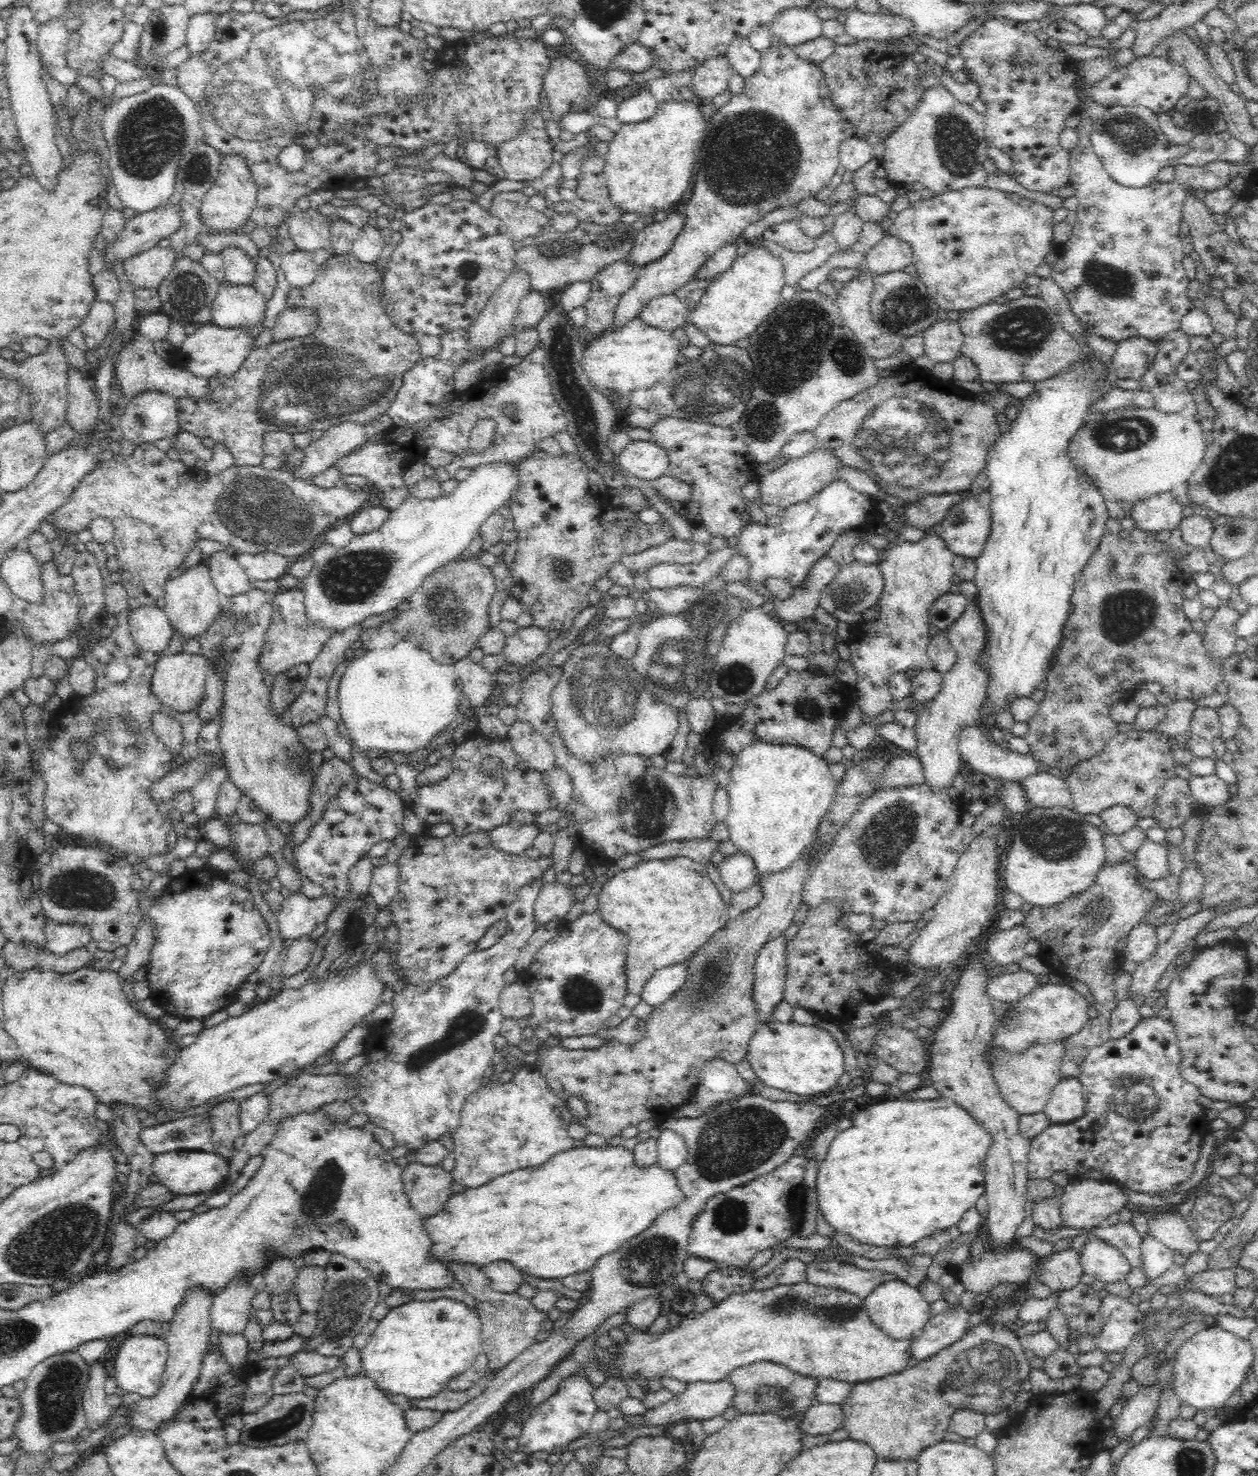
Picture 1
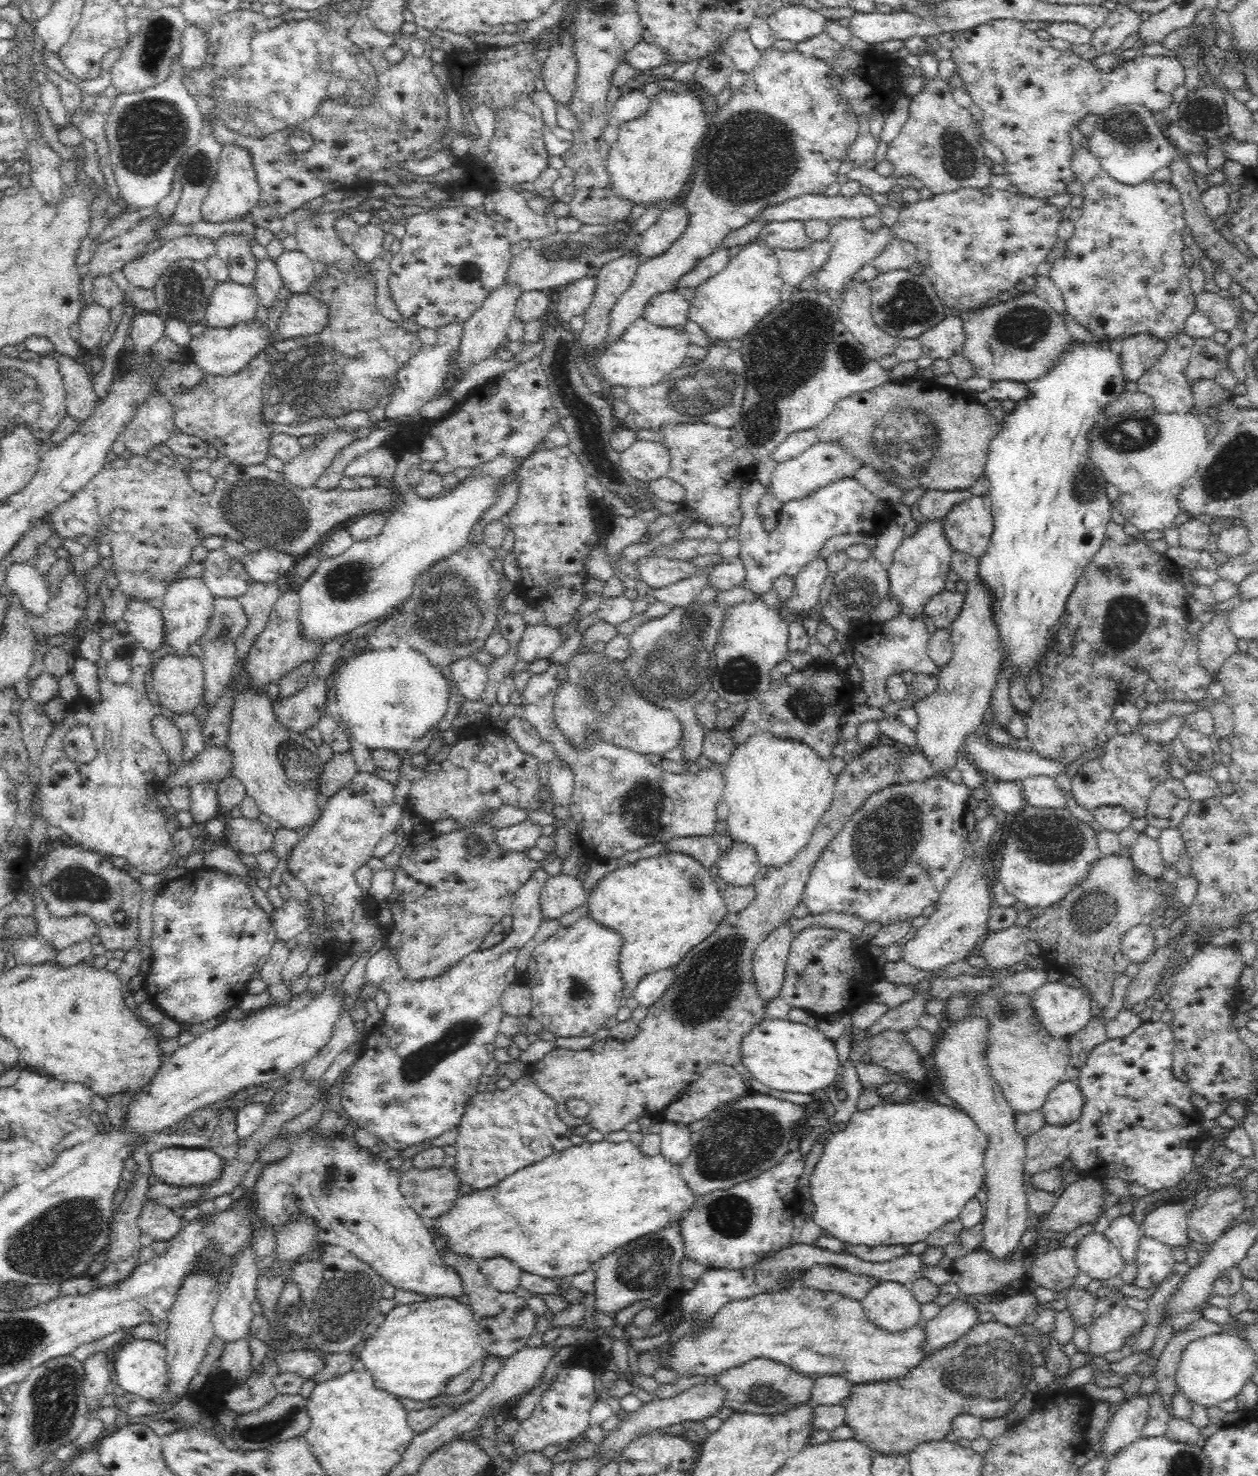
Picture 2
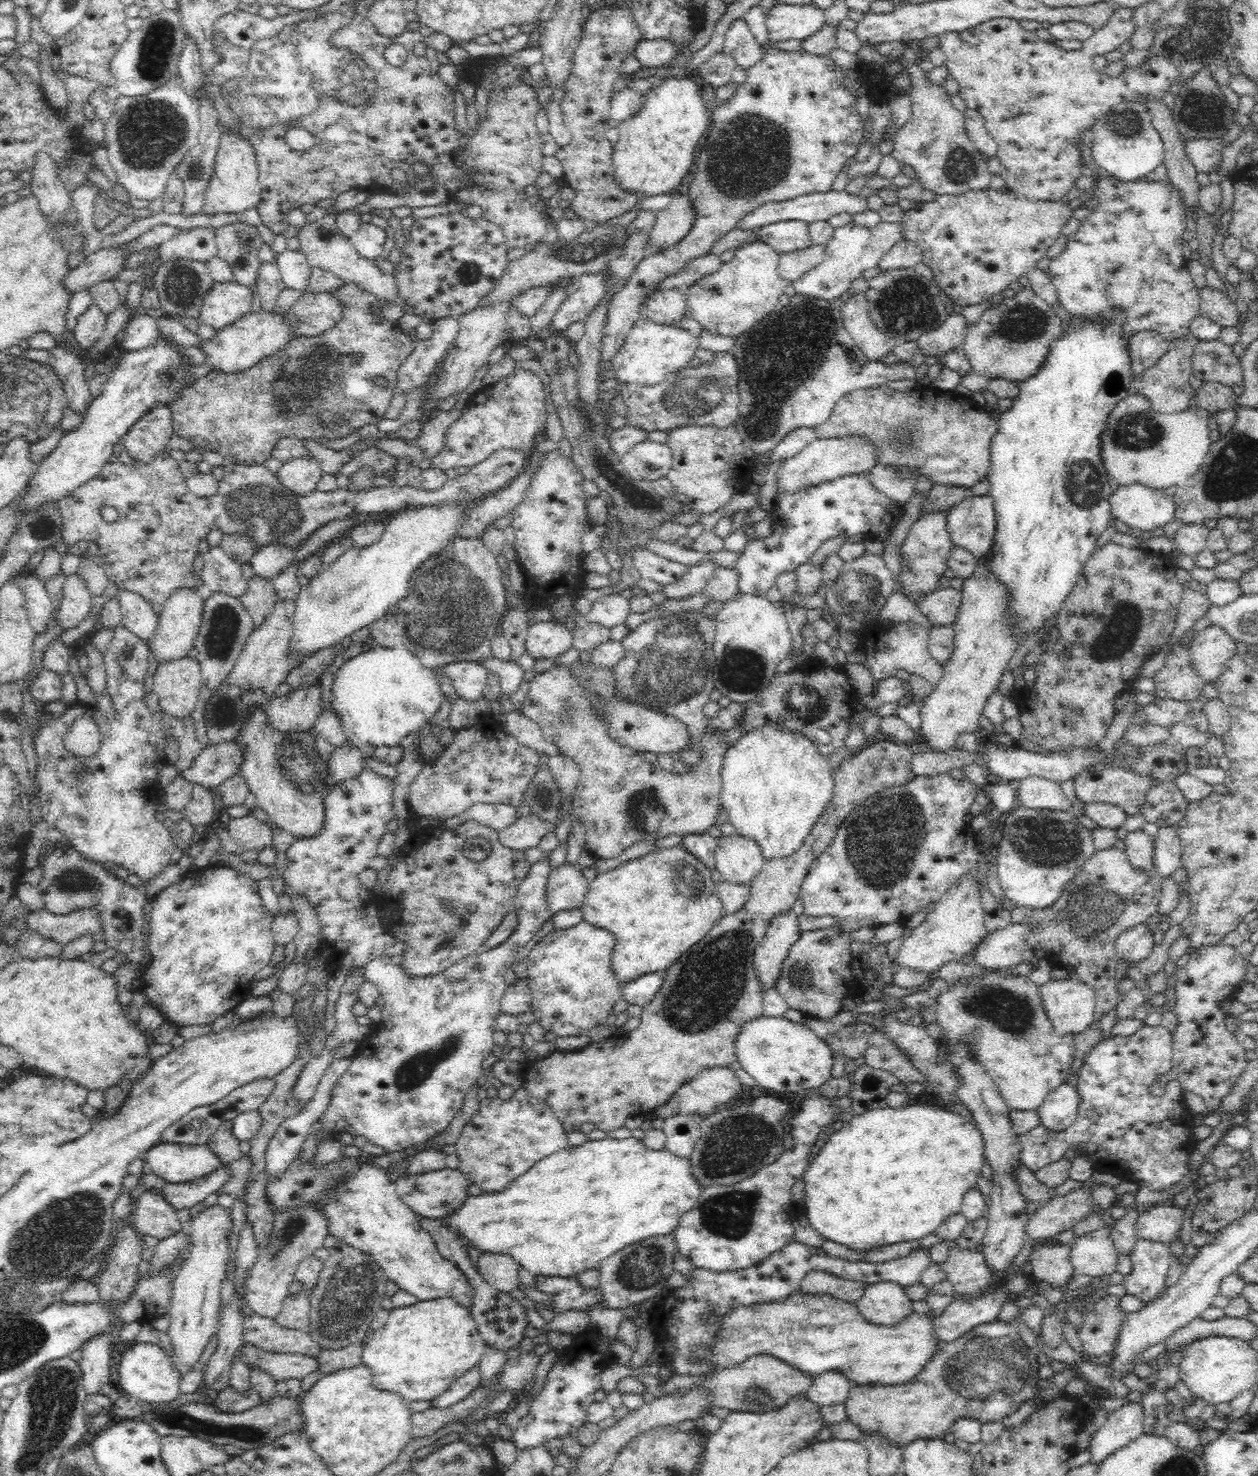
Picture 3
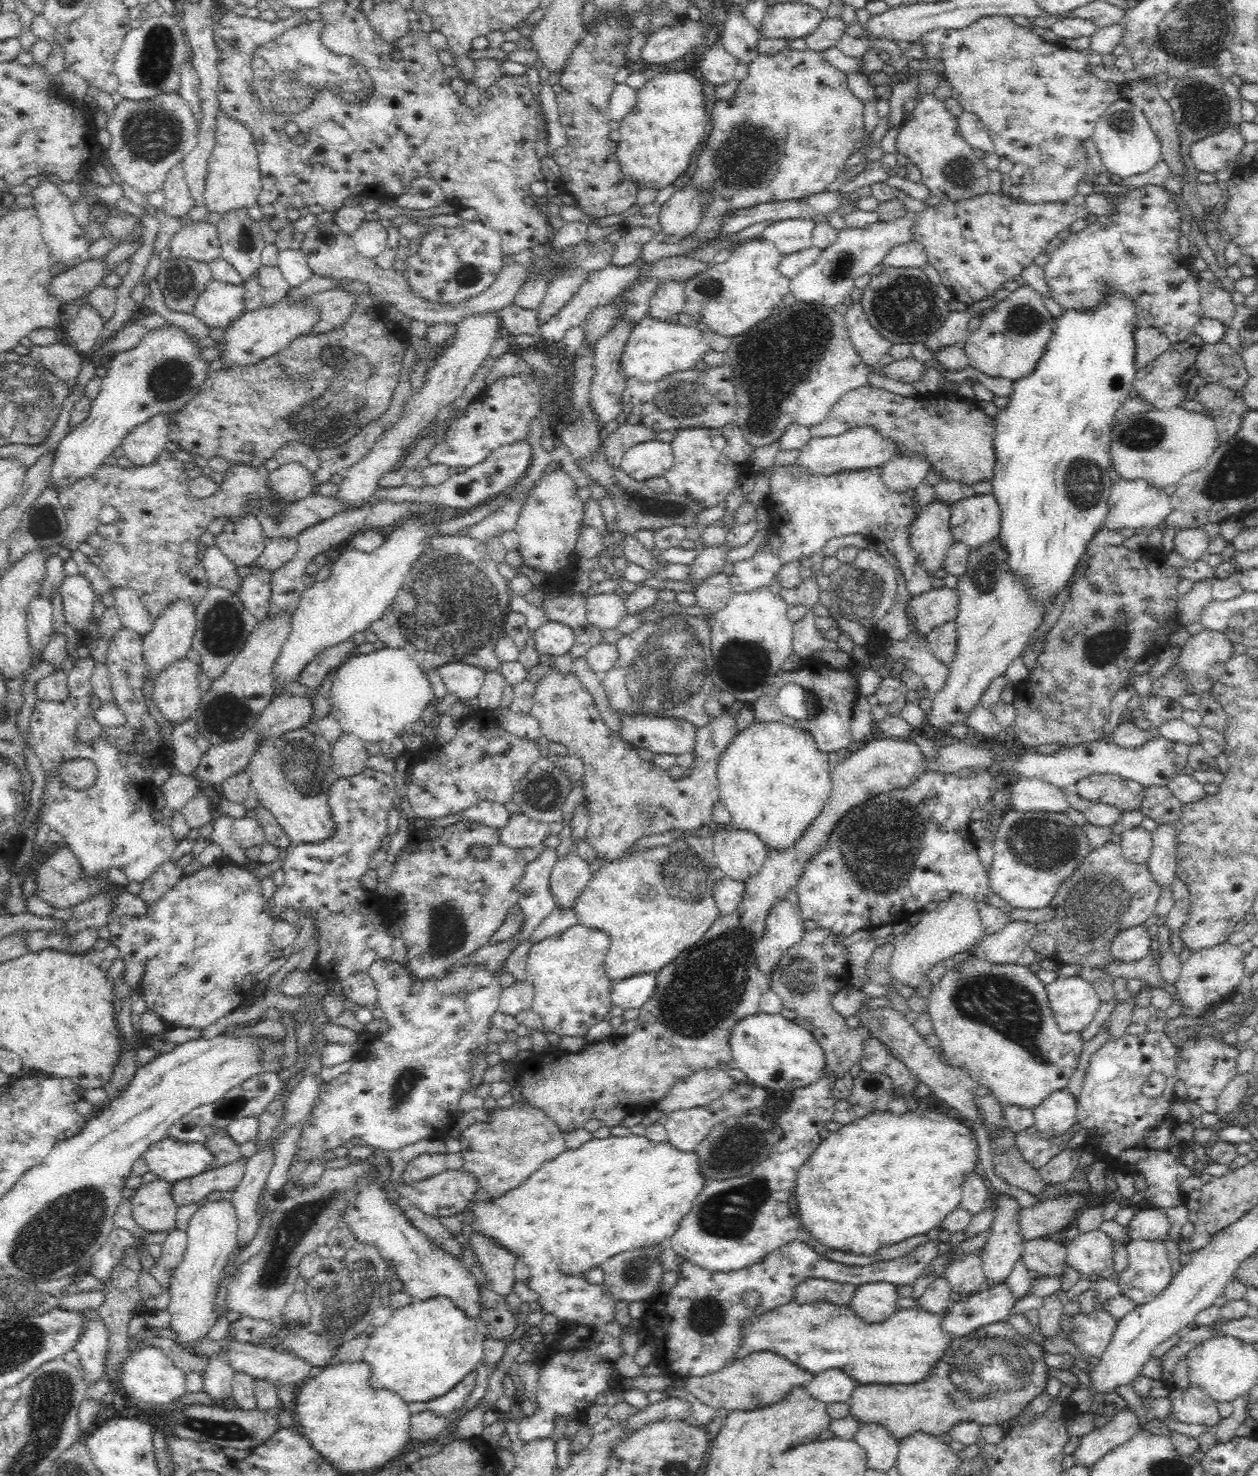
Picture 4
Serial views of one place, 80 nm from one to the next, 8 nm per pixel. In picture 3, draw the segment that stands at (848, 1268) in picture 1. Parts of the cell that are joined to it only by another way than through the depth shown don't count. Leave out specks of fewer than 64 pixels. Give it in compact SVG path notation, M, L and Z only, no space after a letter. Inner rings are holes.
M812 1270L801 1280L799 1292L801 1294L827 1294L836 1300L855 1303L863 1293L864 1282L838 1278L835 1274Z

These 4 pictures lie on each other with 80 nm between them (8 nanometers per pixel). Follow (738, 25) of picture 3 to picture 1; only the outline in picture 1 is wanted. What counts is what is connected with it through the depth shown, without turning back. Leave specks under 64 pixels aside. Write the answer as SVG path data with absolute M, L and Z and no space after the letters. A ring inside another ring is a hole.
M744 36L734 37L724 55L729 59L735 72L744 79L754 74L761 61L761 53L752 46L749 37Z

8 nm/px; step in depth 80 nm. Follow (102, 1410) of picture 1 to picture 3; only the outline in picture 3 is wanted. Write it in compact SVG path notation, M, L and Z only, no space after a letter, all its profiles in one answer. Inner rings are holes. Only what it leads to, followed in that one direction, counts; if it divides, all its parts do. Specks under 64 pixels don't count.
M108 1332L96 1333L80 1348L79 1367L83 1374L83 1387L89 1394L98 1394L102 1386L110 1383L111 1338Z

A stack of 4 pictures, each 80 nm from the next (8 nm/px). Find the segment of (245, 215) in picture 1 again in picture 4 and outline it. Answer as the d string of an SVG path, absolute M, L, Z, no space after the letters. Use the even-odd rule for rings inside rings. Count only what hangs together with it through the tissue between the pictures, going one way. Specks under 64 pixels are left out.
M224 113L216 116L216 138L214 148L208 158L208 176L203 197L205 206L210 212L224 214L240 207L249 208L258 200L262 192L261 171L258 152L252 132L234 118Z

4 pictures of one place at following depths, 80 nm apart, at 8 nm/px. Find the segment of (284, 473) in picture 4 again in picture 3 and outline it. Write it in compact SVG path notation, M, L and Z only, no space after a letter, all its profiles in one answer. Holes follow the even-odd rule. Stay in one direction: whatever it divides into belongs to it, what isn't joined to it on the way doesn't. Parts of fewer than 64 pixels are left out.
M310 456L290 460L275 472L275 477L284 488L287 488L292 494L300 496L317 490L320 476L322 474L319 462Z

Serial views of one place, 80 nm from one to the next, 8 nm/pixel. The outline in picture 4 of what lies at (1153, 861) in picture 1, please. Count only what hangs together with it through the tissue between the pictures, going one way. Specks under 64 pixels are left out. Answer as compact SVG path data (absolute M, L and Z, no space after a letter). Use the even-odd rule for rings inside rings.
M1142 825L1134 828L1124 829L1123 833L1117 838L1121 845L1122 854L1131 864L1147 864L1153 847L1151 832Z

